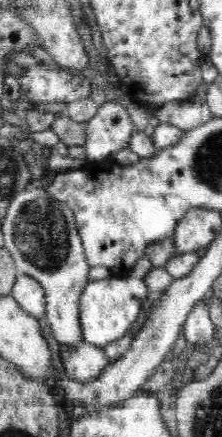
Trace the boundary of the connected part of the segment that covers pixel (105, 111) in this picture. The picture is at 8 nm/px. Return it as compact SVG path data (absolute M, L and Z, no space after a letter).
M107 99L86 125L86 158L102 165L110 161L114 151L129 147L130 136L135 131L126 108L120 102L108 102Z

